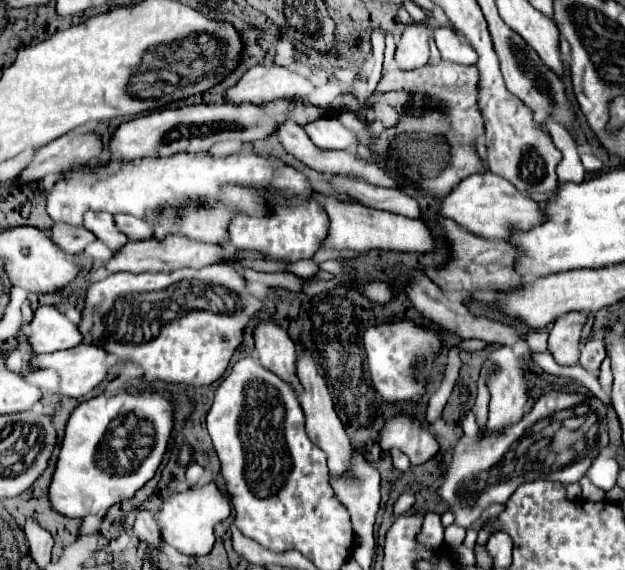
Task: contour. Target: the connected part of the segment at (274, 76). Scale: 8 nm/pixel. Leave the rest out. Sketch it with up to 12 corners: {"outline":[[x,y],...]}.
{"outline":[[254,66],[224,102],[264,106],[306,98],[312,82],[282,66]]}

